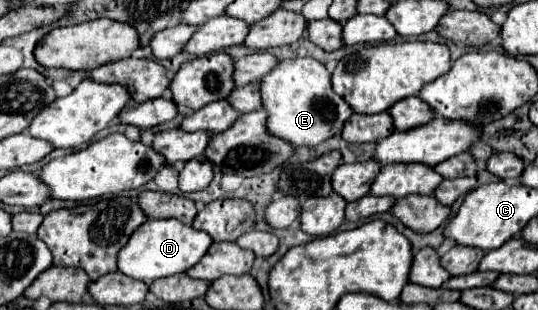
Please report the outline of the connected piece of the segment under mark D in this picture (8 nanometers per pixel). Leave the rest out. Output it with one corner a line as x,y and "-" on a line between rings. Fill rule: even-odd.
151,219
145,225
141,225
125,249
119,253
119,271
127,273
133,279
151,283
159,277
175,275
175,273
185,273
191,269
211,247
213,239
205,231
197,231
191,225
185,225
177,219

